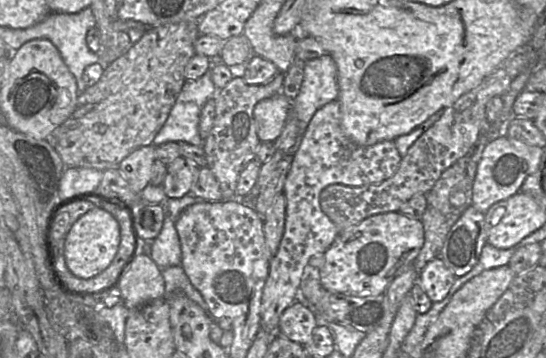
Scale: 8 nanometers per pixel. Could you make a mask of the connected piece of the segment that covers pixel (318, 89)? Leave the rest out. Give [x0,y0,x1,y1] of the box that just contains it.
[293,55,338,136]

